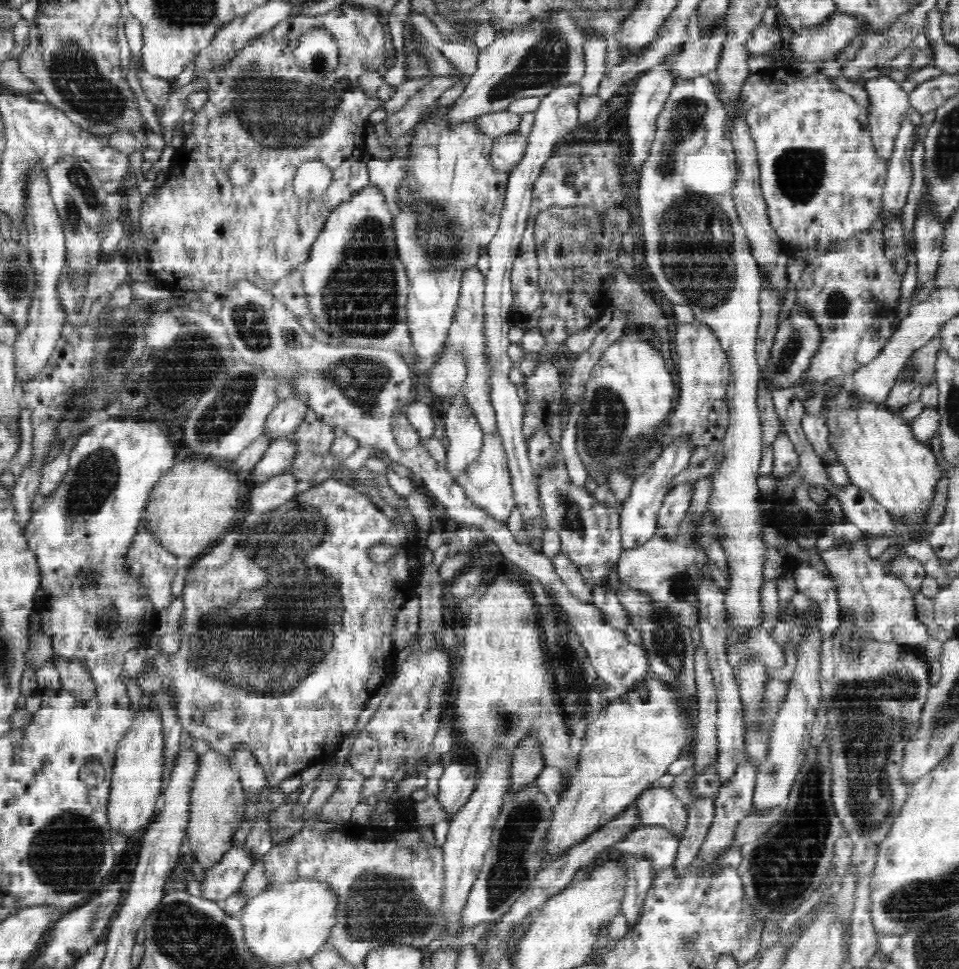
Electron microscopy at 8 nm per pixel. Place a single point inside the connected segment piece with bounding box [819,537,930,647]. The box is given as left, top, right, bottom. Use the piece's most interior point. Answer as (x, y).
(879, 602)

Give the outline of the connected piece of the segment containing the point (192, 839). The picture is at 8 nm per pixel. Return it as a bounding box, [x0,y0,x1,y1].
[183,751,242,867]

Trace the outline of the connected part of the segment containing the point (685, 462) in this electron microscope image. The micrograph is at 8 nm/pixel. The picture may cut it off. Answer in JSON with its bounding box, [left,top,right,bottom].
[619,433,697,549]

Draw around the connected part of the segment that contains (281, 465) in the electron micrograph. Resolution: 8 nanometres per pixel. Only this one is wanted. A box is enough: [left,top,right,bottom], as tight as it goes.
[254,438,295,479]

